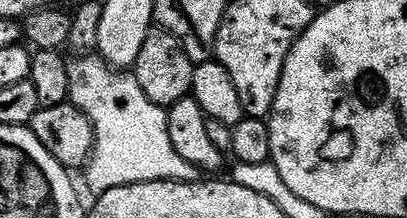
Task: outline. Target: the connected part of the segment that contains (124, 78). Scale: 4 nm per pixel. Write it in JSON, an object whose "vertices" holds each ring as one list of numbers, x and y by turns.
{"vertices":[[75,55,67,62,69,73,69,91,67,96,71,104,91,120,95,142,91,148,91,156,87,158,85,172,87,185,92,194,103,193,109,187,128,185,138,181,198,181,201,170,193,163,185,163,177,151,173,151,173,143,169,143,169,127,167,126,167,110,162,105,153,103,141,91,141,83,137,83,134,72,120,71,107,64,98,55]]}

